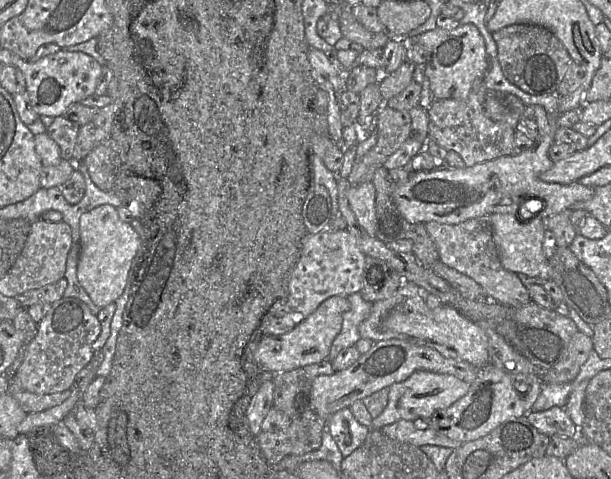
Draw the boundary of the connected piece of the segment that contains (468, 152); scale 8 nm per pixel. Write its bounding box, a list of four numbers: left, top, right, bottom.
[427,93,516,167]

